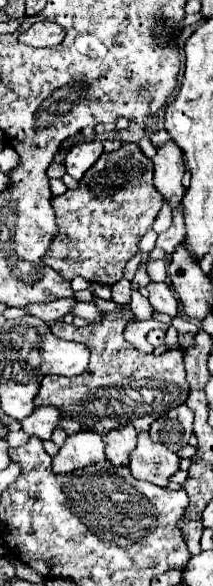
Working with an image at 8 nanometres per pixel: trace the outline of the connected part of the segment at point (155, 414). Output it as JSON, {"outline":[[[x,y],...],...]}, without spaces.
{"outline":[[[126,309],[122,313],[106,313],[102,323],[80,329],[64,321],[50,325],[56,337],[84,343],[90,349],[90,367],[82,375],[46,375],[42,379],[38,395],[34,397],[36,407],[52,405],[60,409],[58,425],[68,435],[88,429],[104,437],[120,425],[134,425],[138,433],[146,433],[158,417],[168,413],[170,407],[186,403],[188,387],[184,379],[186,373],[182,363],[182,349],[168,349],[162,355],[148,355],[134,349],[122,337],[128,321],[132,321],[132,313]]]}

